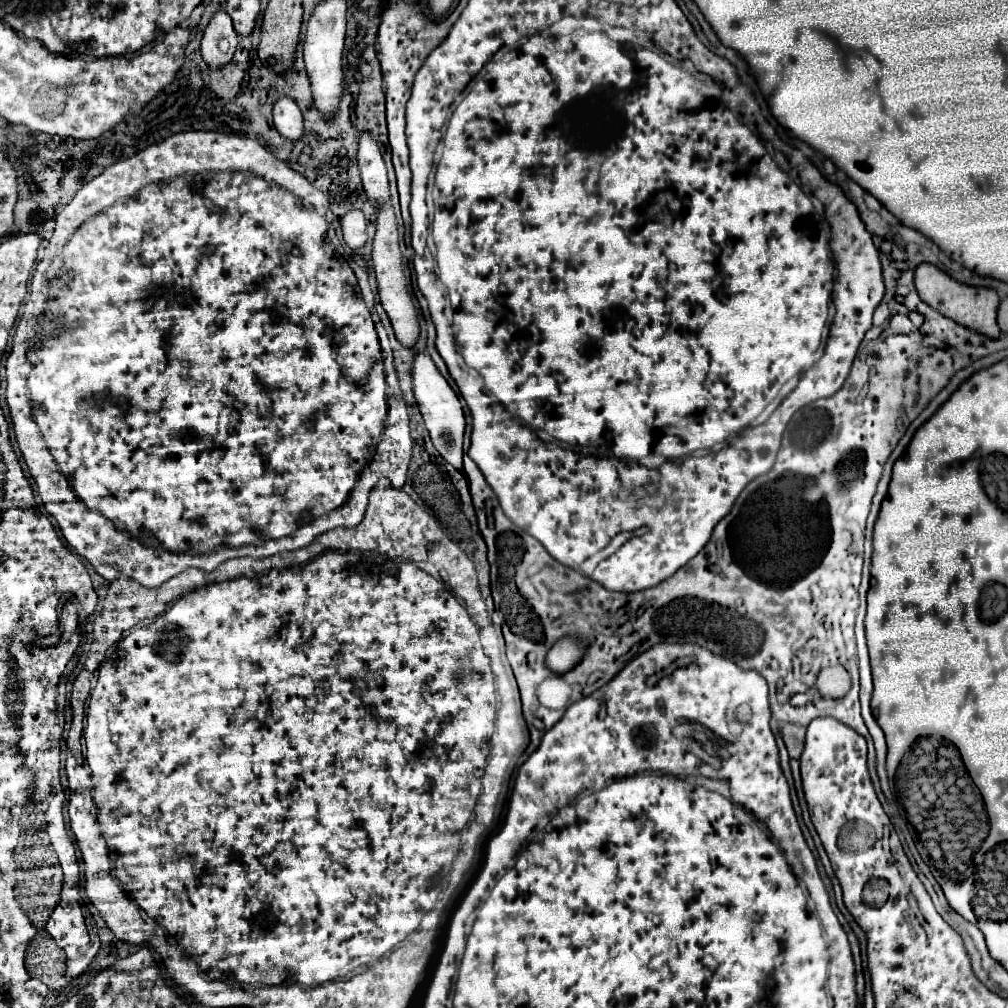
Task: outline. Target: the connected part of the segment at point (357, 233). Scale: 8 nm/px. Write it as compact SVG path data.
M351 211L341 219L343 225L343 237L345 243L351 249L361 249L367 243L367 231L365 231L365 217L361 211Z

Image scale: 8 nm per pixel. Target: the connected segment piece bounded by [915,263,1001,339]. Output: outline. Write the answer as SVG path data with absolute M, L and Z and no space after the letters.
M923 263L915 269L915 287L919 297L929 305L935 307L935 311L939 311L941 315L953 319L955 323L961 323L963 327L969 327L989 339L997 339L1001 335L999 325L997 325L997 307L999 307L999 297L993 289L985 289L985 287L969 287L969 285L961 285L955 279L951 279L947 273L943 273L941 269L937 269L935 265Z

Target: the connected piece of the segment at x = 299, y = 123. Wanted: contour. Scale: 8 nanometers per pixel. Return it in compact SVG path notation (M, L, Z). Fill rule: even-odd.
M281 97L273 107L275 129L289 141L299 141L303 137L303 117L297 103L291 97Z

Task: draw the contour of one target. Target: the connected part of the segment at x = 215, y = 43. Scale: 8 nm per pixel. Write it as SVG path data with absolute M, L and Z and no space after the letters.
M221 9L205 29L201 41L201 55L209 67L221 69L231 63L237 45L239 35L231 25L231 17Z

